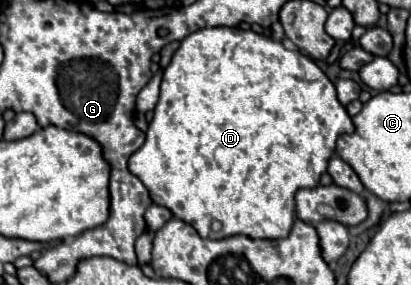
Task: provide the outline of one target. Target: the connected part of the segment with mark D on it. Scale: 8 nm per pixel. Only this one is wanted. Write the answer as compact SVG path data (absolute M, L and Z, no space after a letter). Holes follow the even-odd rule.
M232 27L204 28L182 39L170 65L164 69L162 85L160 85L160 99L154 109L154 119L150 121L150 127L146 131L146 143L128 159L128 169L148 187L154 203L168 207L174 213L174 217L180 217L182 221L190 223L204 239L224 239L232 235L244 235L250 239L282 239L290 233L294 217L296 217L294 213L296 191L302 187L316 187L320 183L320 175L326 171L328 161L334 155L336 139L342 133L352 133L352 131L354 131L354 123L346 107L338 101L336 87L308 55L296 49L290 51L280 41L274 41L252 30ZM212 221L220 223L218 233L212 231Z

